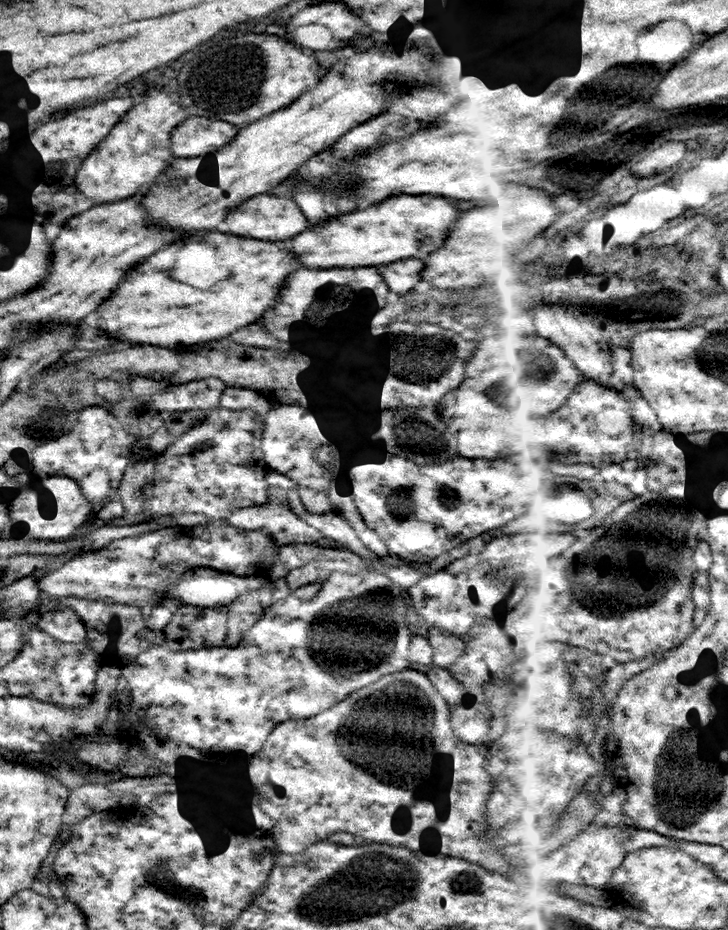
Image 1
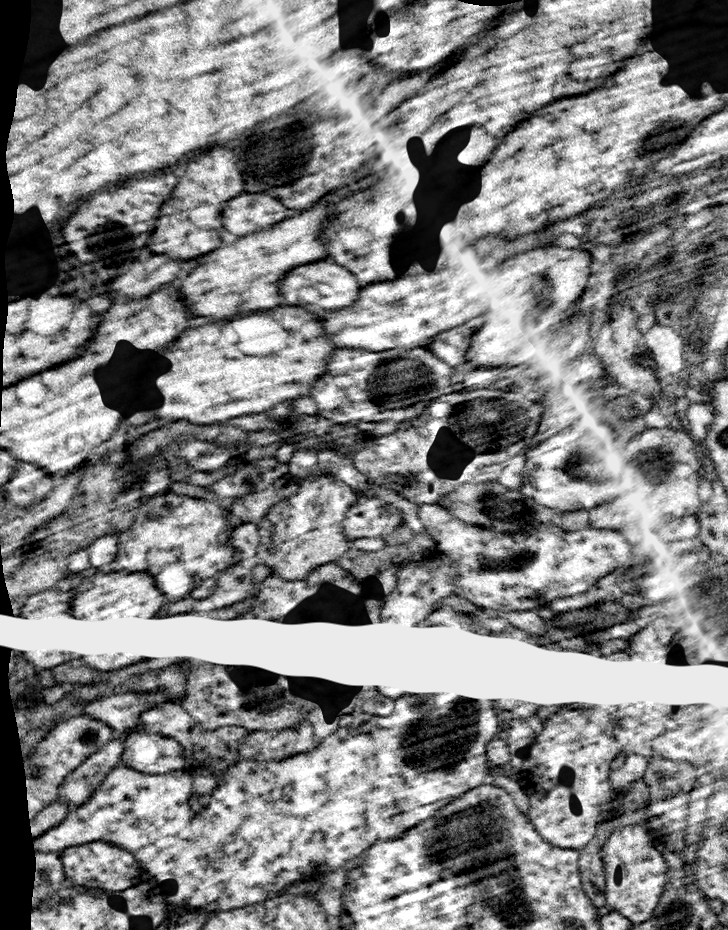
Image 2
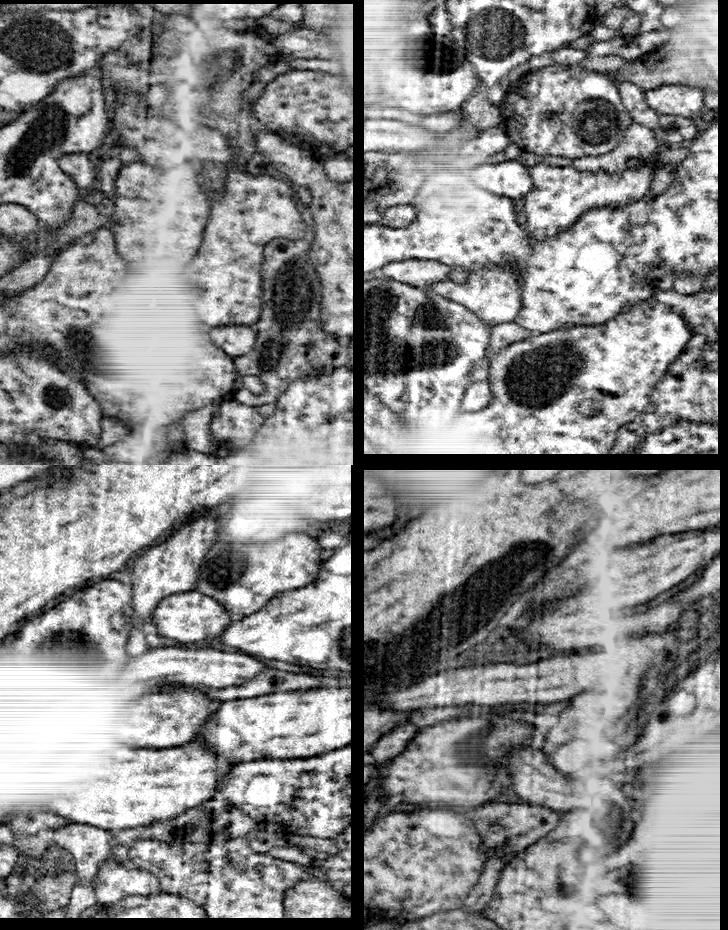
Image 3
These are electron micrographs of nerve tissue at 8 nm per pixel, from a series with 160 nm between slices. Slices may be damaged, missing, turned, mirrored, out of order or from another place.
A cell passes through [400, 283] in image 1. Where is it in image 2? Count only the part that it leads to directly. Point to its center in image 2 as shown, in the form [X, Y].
[451, 347]

